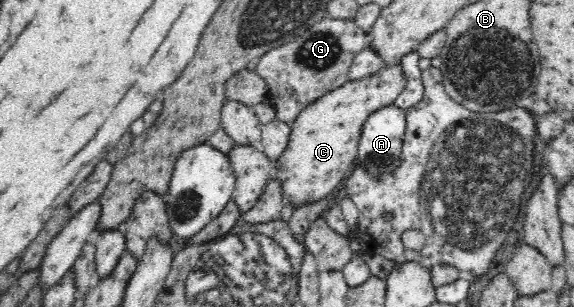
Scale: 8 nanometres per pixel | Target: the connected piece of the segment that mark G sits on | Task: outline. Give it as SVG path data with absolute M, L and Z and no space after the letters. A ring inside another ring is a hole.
M325 17L292 42L268 50L256 73L268 85L268 99L276 109L276 118L291 124L309 104L348 81L354 57L369 44L365 30L352 19Z

